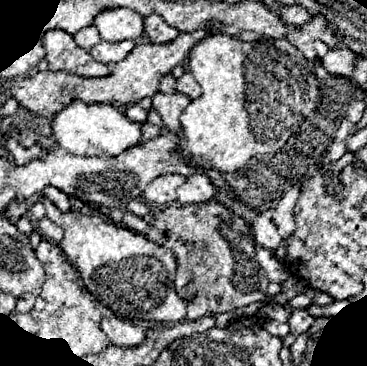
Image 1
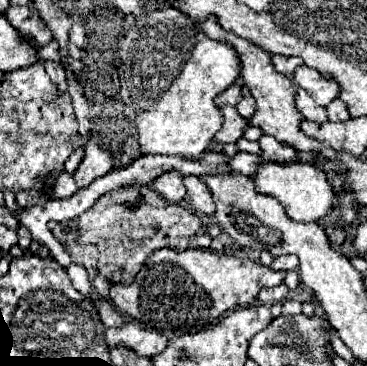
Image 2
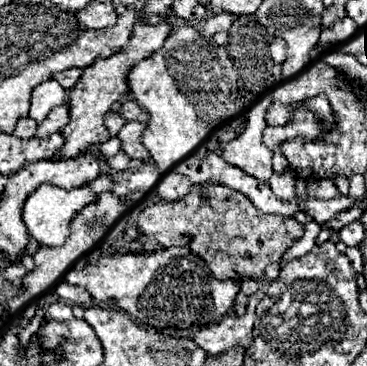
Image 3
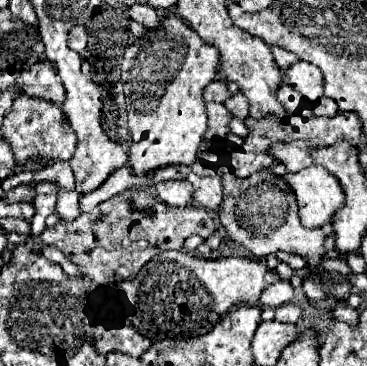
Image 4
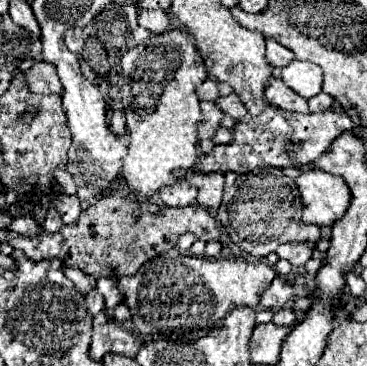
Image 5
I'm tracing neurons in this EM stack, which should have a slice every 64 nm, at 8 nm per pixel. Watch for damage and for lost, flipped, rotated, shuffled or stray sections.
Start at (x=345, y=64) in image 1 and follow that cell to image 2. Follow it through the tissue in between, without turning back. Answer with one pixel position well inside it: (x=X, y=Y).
(x=130, y=5)

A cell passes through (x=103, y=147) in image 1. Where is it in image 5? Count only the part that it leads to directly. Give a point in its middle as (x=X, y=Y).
(x=326, y=198)

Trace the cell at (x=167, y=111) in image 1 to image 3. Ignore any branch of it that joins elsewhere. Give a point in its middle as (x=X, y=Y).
(x=130, y=135)

